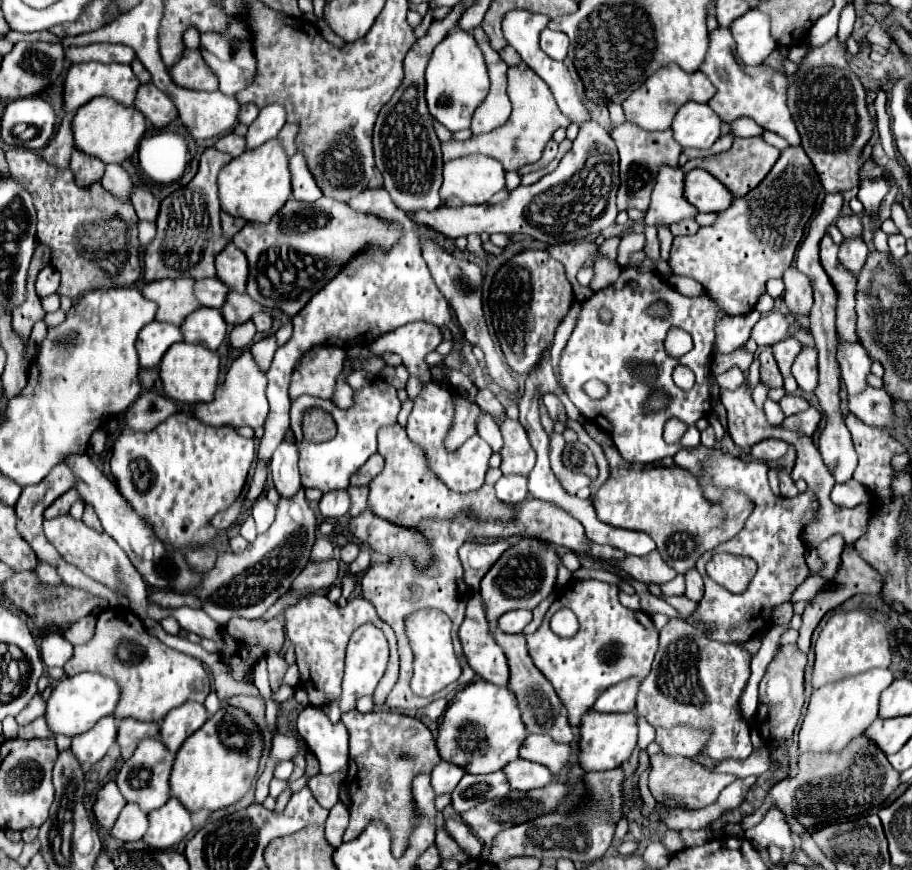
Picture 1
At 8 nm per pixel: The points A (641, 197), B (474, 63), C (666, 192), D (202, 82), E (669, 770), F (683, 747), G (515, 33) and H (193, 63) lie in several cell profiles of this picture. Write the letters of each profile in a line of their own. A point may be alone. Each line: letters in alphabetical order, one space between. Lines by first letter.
A
B
C
D H
E
F
G

